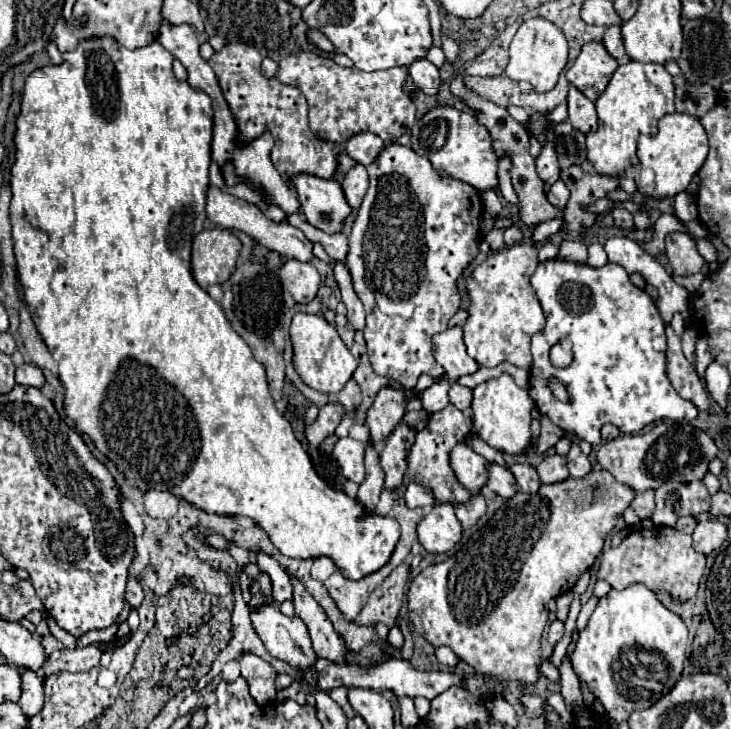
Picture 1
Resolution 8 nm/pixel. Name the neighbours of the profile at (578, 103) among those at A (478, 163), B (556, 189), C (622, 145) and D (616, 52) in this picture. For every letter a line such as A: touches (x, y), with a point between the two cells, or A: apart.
A: apart
B: apart
C: touches (597, 120)
D: apart

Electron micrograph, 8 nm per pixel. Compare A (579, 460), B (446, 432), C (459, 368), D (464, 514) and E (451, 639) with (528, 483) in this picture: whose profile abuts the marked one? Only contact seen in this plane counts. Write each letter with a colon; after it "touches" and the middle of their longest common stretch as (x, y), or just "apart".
A: apart
B: apart
C: apart
D: apart
E: touches (529, 492)

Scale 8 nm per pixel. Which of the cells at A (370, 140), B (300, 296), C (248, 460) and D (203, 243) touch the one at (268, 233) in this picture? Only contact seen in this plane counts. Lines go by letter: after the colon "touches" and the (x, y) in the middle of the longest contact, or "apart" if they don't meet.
A: apart
B: touches (298, 260)
C: touches (206, 202)
D: touches (223, 227)

